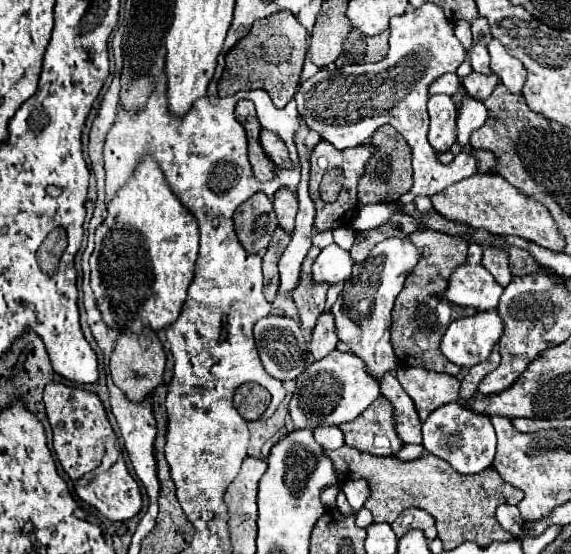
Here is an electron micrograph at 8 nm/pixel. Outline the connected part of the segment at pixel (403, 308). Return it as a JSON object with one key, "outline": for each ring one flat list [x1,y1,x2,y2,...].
{"outline":[[420,229,410,235,410,241,420,247,420,261,416,269,408,275,404,289,396,297,396,305,392,309,392,349,398,357,398,363,402,367,424,367,432,371,444,371,444,373,456,373,456,365,448,363,440,351,440,339,446,331,446,325,440,325,438,321,438,299,436,293,444,293,448,287,450,275,456,271,456,267,466,263,466,249,468,243,460,237,436,233,430,229]]}

